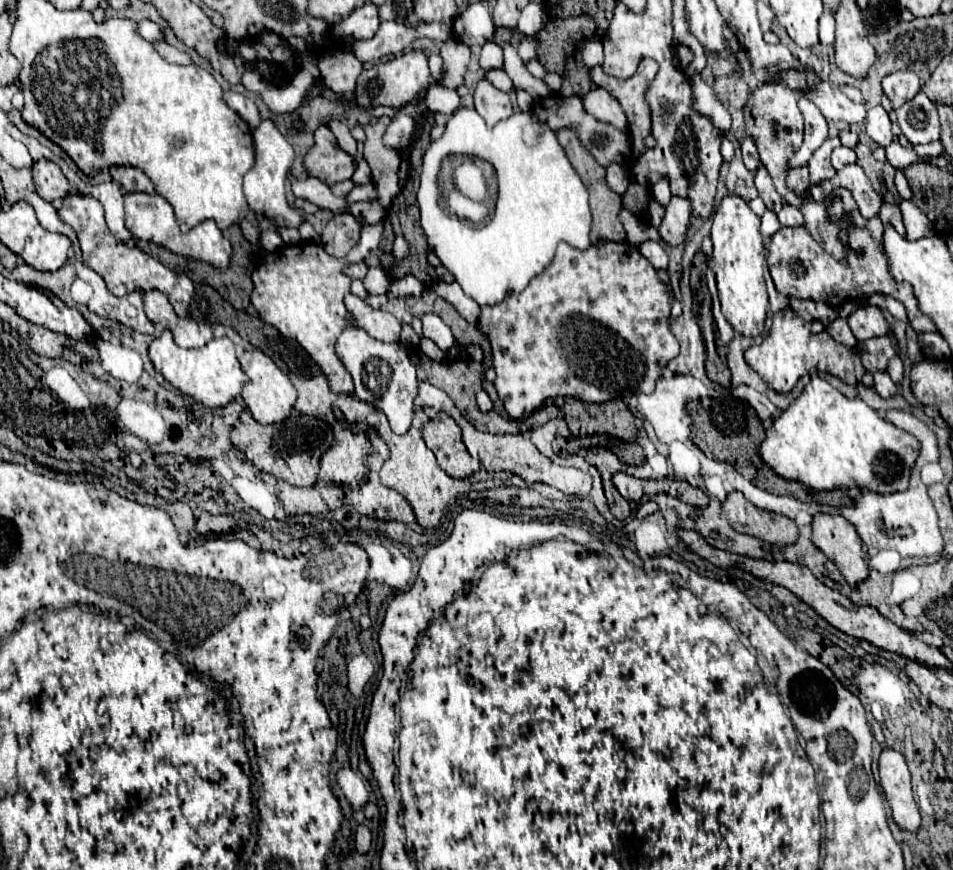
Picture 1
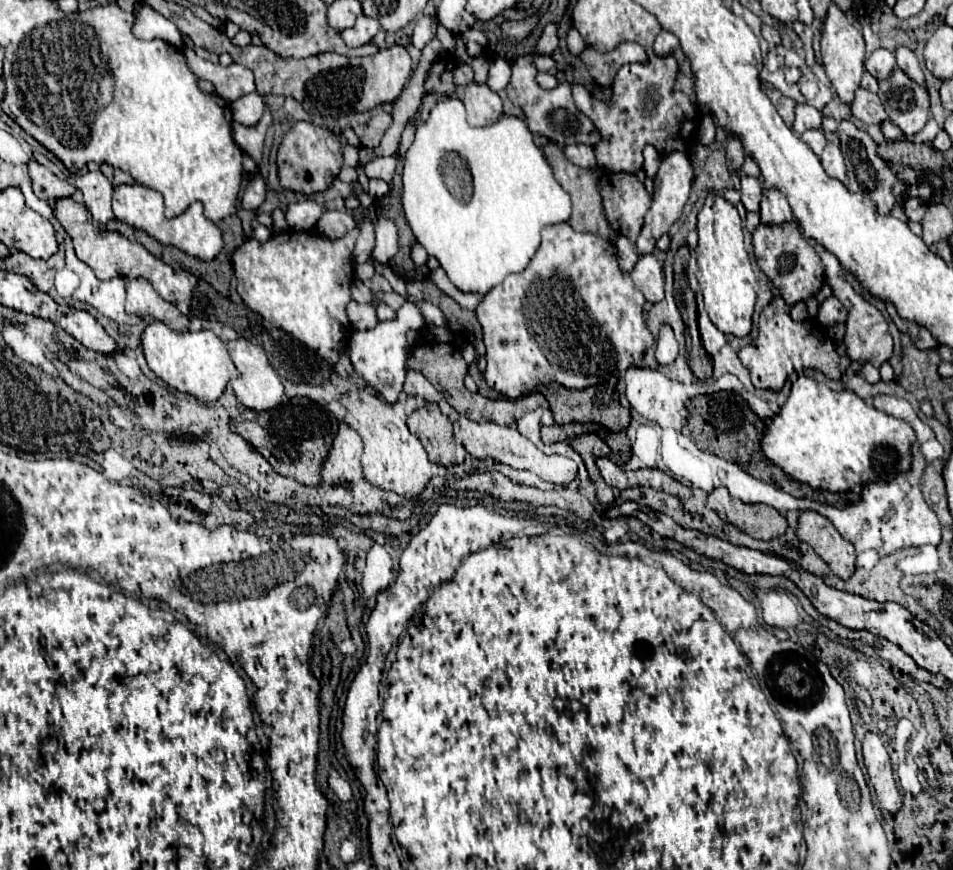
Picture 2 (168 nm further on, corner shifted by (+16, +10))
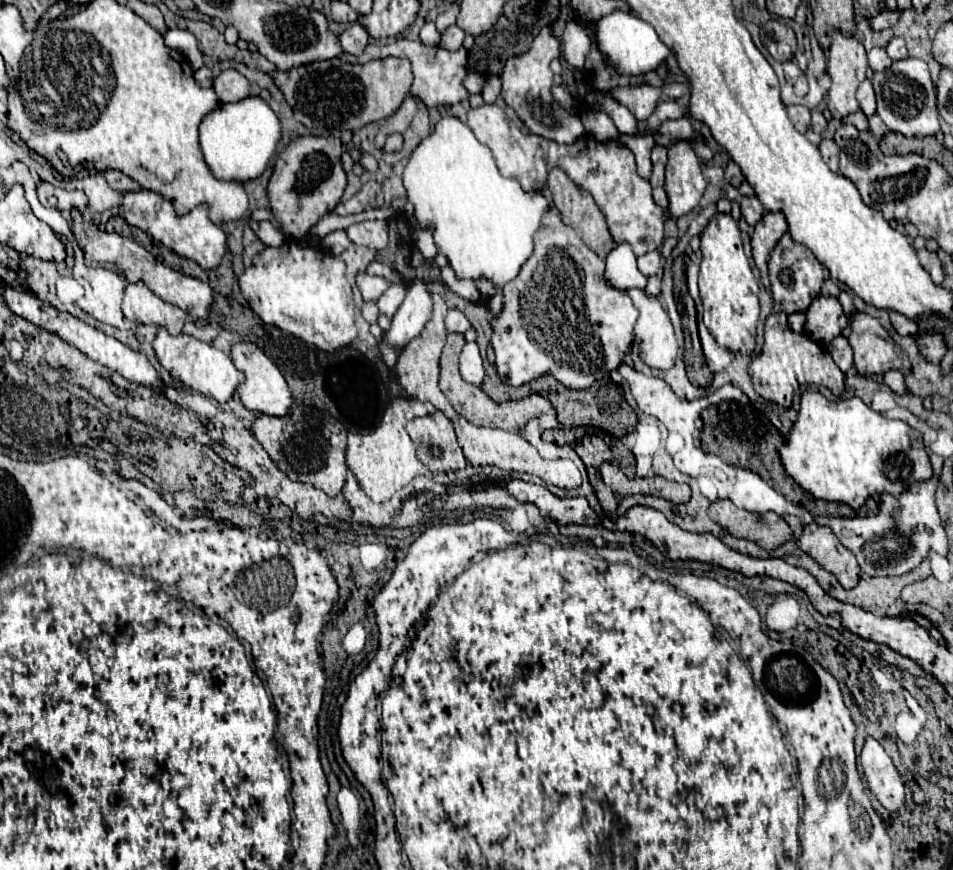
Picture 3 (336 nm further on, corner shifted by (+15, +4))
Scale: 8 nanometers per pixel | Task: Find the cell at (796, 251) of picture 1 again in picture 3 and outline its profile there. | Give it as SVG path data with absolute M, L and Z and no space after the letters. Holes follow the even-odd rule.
M785 233L771 253L769 279L771 279L771 295L775 305L789 315L789 313L805 311L811 305L811 301L819 295L819 289L823 285L823 267L805 245L795 243L791 235Z

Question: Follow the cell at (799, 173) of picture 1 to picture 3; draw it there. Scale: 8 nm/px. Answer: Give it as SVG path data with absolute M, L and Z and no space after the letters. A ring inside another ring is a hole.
M765 213L763 219L755 225L755 233L751 237L753 259L761 273L761 283L768 293L771 293L767 264L769 255L785 231L787 231L787 221L785 221L783 213Z

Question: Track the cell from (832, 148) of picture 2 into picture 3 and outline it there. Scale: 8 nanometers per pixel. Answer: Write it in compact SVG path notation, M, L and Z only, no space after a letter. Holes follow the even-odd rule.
M823 139L819 143L819 151L821 151L823 161L829 165L829 169L833 169L837 173L839 171L839 149L837 149L835 141L833 139Z

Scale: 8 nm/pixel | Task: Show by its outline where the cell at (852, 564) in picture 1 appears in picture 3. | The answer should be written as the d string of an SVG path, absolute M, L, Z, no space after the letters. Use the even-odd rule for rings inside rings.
M809 523L803 527L803 535L797 539L797 547L811 555L825 571L833 573L845 589L853 589L859 583L859 565L855 555L841 545L829 527Z

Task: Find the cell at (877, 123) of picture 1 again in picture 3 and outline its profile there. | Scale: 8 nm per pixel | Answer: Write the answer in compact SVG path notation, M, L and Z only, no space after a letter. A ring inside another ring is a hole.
M865 79L859 89L857 89L857 101L861 105L861 111L871 117L875 113L875 93L873 93L873 85L869 79Z

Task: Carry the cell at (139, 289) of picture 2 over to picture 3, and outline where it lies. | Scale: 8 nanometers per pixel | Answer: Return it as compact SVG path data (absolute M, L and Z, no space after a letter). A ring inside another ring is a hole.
M143 281L127 285L121 309L129 321L159 325L165 327L171 335L179 335L187 321L187 313L183 309L161 301Z

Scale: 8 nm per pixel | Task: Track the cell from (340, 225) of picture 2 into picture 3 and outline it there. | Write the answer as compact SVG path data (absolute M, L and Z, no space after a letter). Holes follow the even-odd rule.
M361 221L345 229L349 239L357 245L365 245L371 249L385 249L387 247L387 223L385 221Z

